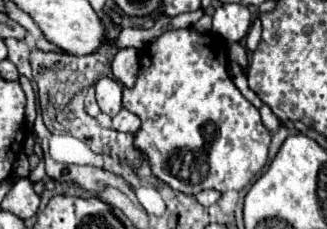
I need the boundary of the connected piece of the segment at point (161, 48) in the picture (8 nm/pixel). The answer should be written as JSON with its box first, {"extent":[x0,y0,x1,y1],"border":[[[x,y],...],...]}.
{"extent":[122,29,270,195],"border":[[[172,29],[172,31],[164,31],[158,39],[154,39],[152,43],[148,43],[142,51],[140,51],[140,69],[136,75],[136,83],[132,87],[122,85],[122,107],[132,111],[134,115],[140,117],[140,129],[134,133],[134,149],[142,155],[146,155],[152,173],[166,185],[170,185],[174,191],[186,193],[186,195],[196,195],[204,189],[216,189],[216,191],[240,191],[242,187],[246,187],[266,165],[268,159],[268,145],[270,145],[270,131],[262,125],[260,121],[260,113],[258,109],[238,91],[238,87],[232,83],[232,77],[228,73],[228,55],[226,55],[226,43],[220,41],[220,37],[216,37],[214,33],[198,33],[196,29]]]}

